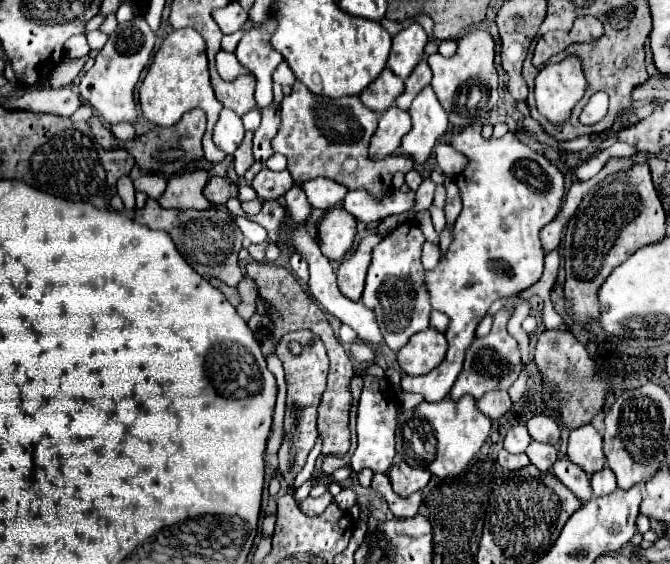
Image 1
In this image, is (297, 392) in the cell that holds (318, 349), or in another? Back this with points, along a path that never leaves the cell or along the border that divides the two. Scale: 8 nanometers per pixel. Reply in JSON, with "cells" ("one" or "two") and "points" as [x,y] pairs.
{"cells":"one","points":[[322,363]]}

